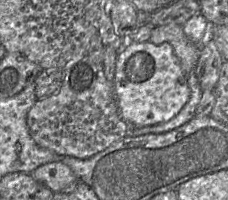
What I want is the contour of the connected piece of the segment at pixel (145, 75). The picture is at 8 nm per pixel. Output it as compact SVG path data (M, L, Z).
M151 41L125 44L118 53L114 76L114 93L123 120L130 126L154 126L174 118L190 98L186 77L179 58L168 42L159 45Z

